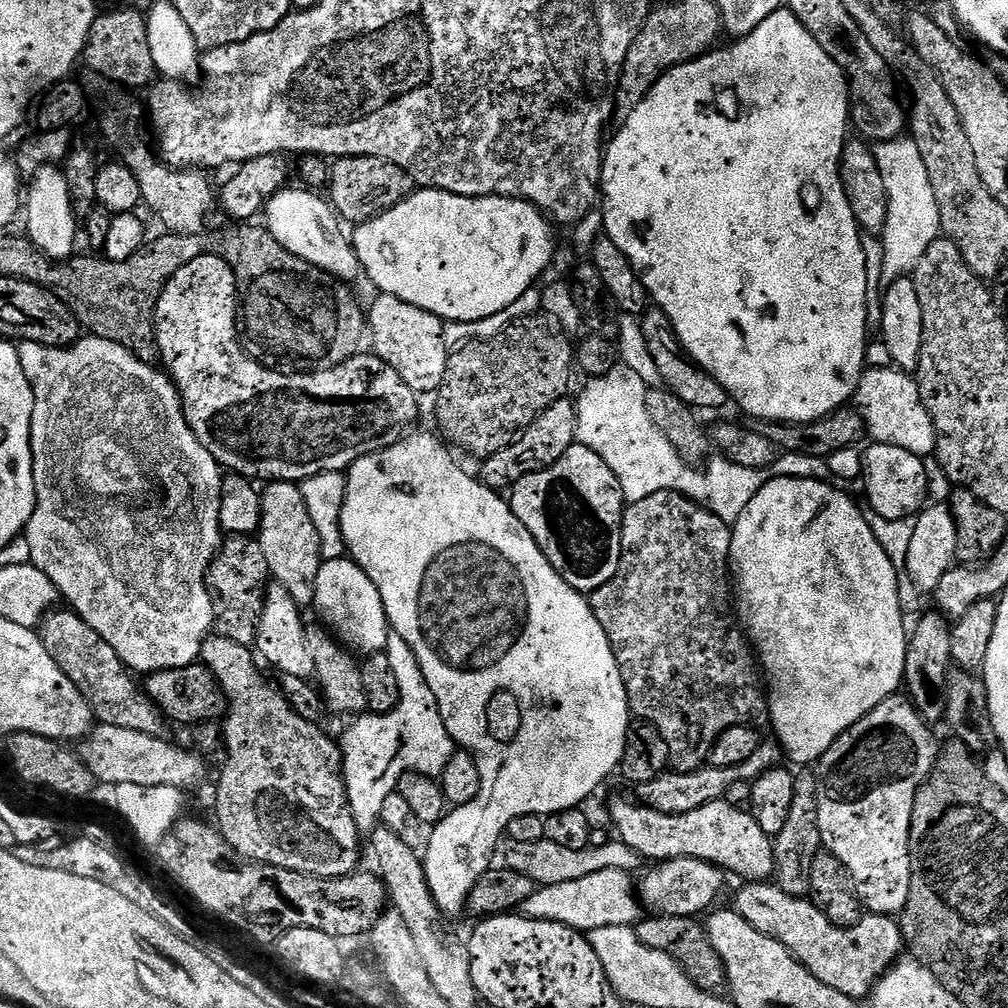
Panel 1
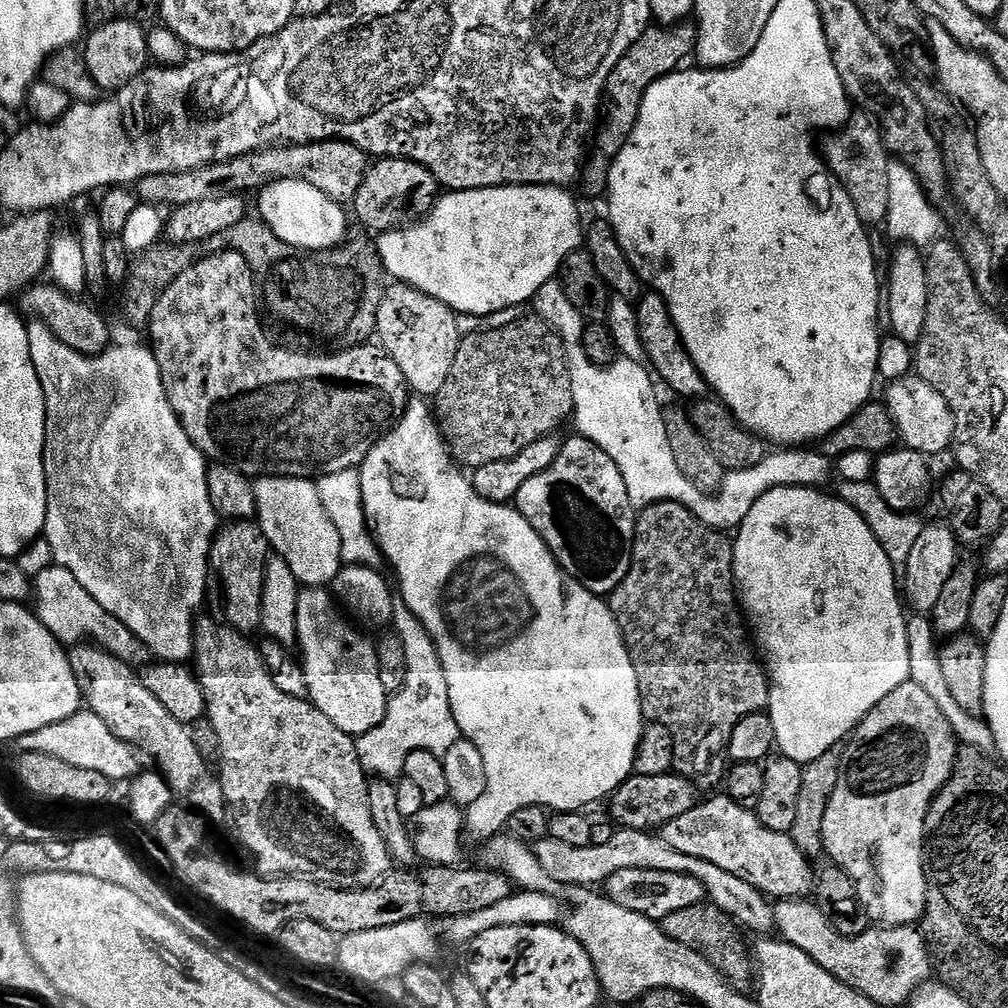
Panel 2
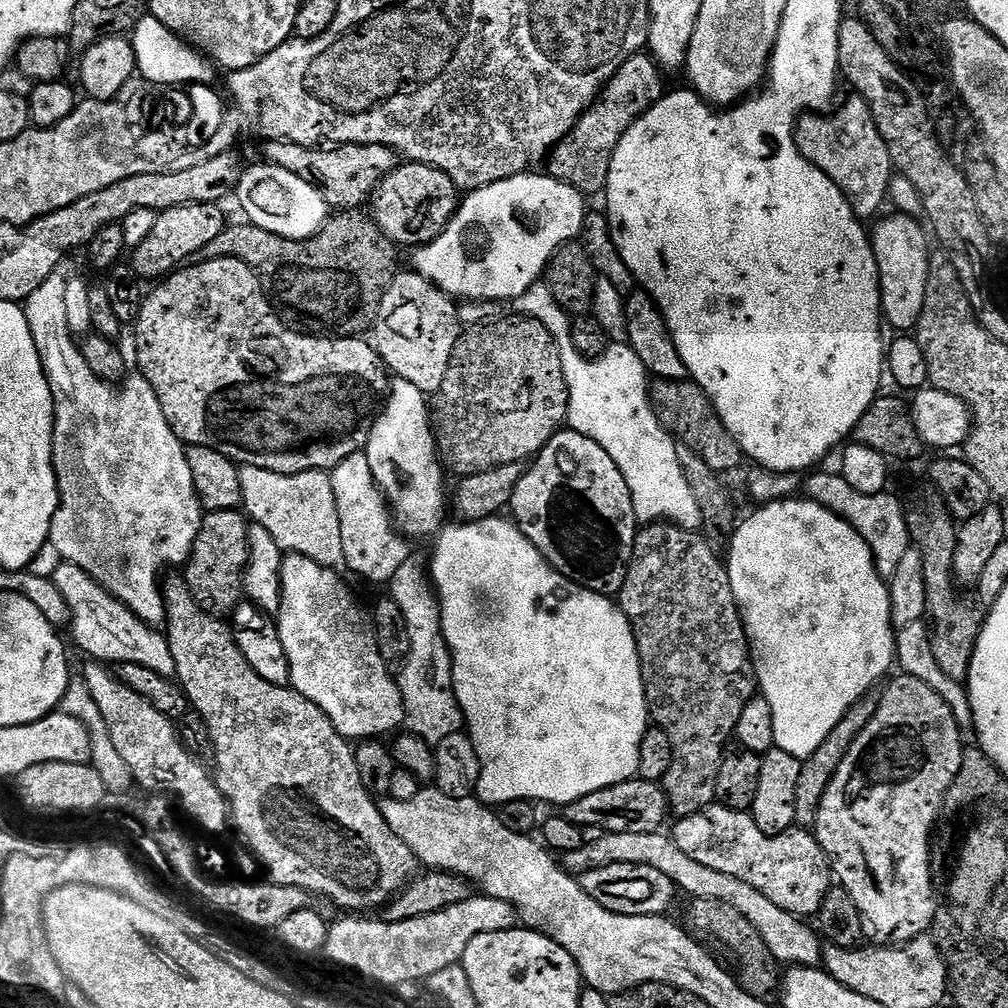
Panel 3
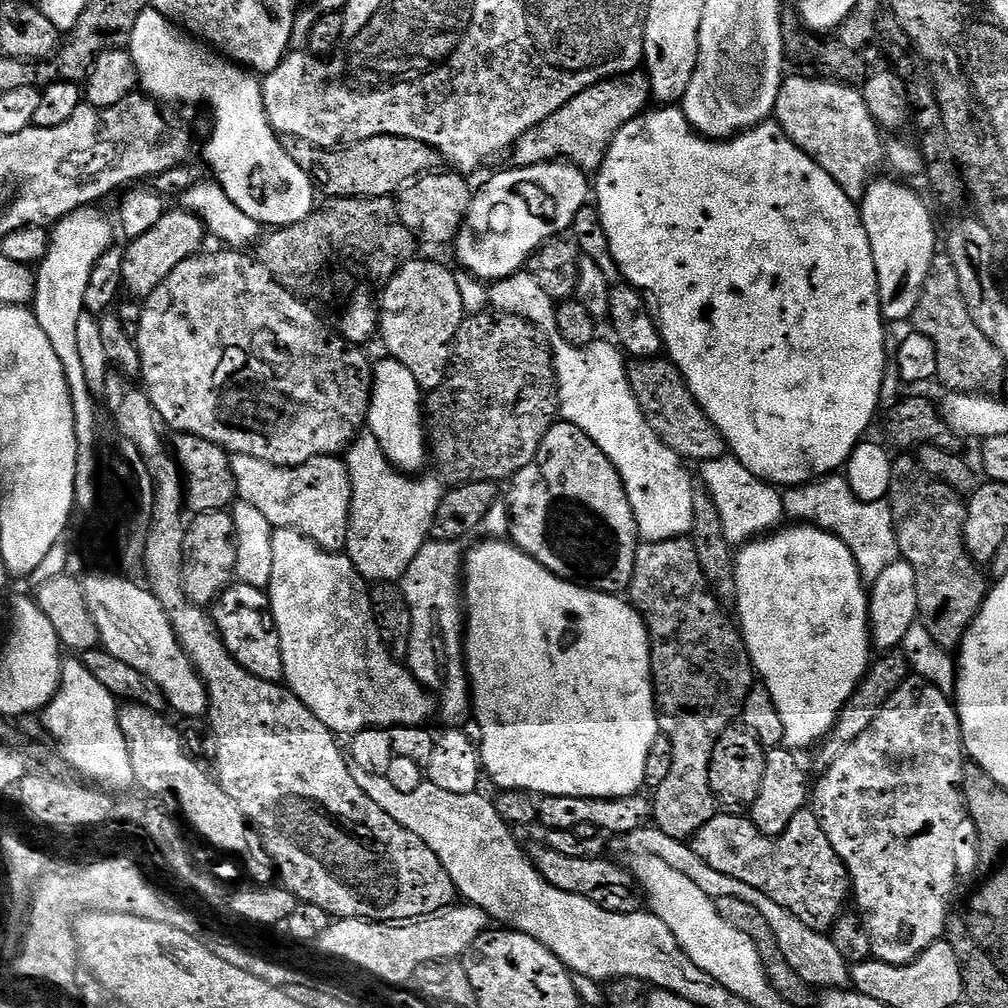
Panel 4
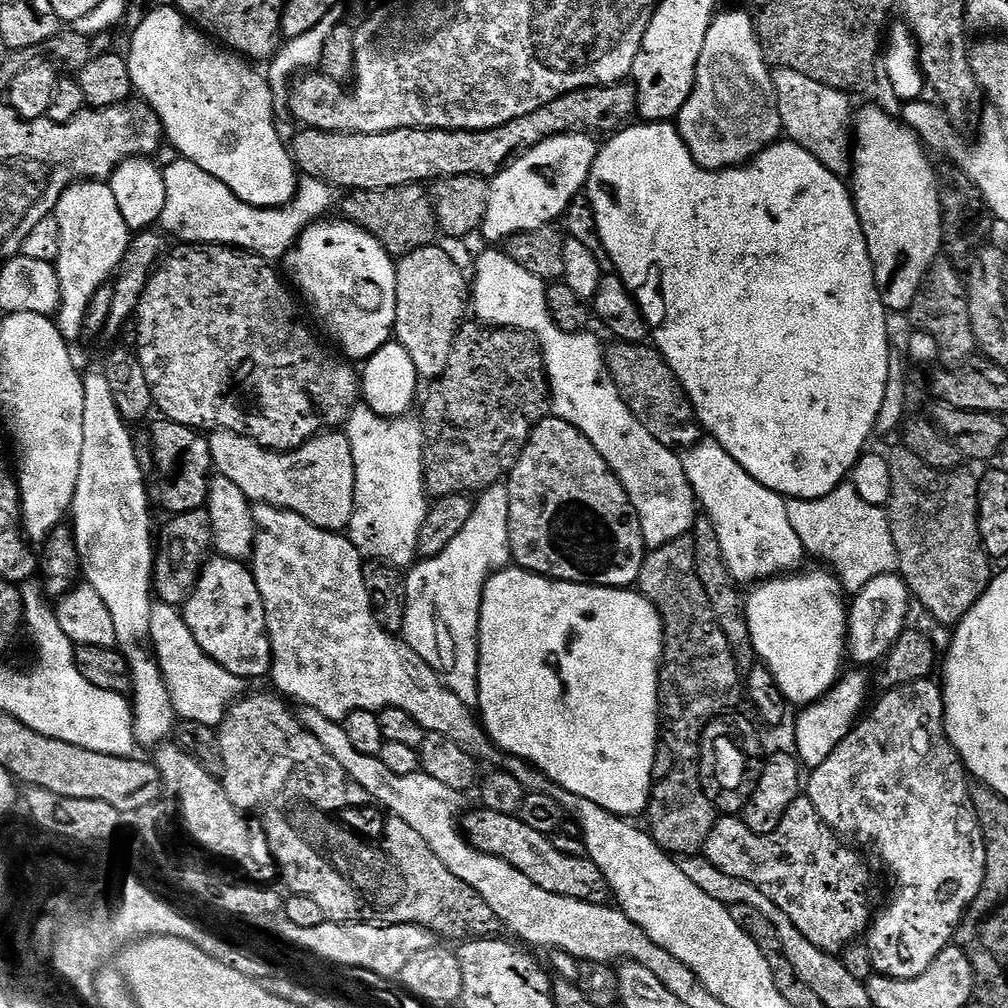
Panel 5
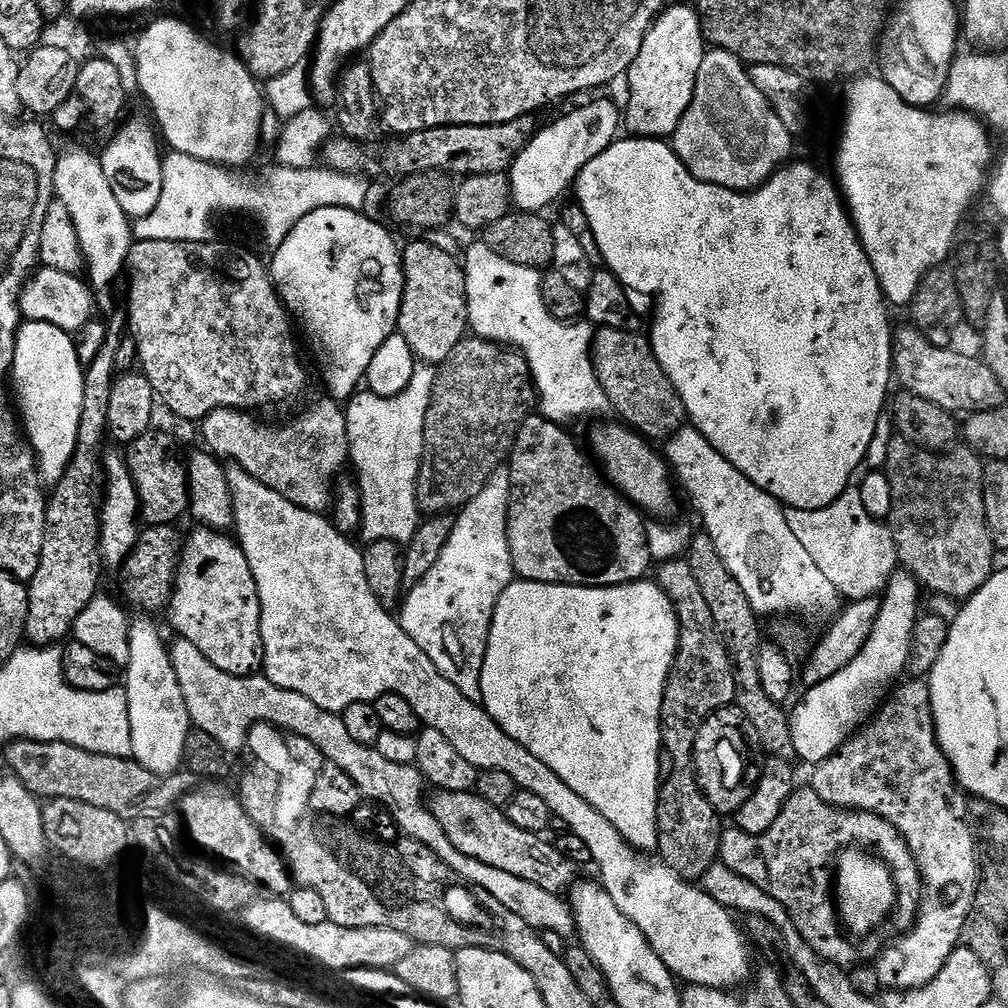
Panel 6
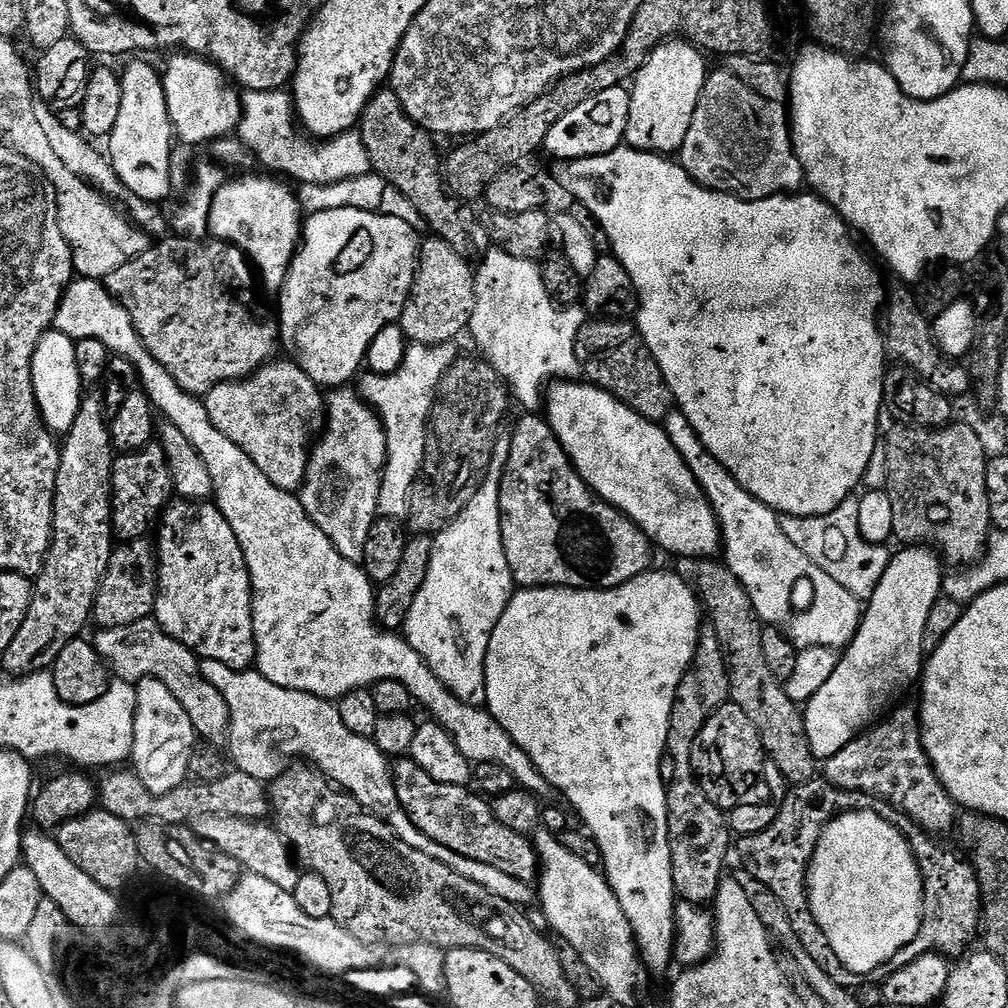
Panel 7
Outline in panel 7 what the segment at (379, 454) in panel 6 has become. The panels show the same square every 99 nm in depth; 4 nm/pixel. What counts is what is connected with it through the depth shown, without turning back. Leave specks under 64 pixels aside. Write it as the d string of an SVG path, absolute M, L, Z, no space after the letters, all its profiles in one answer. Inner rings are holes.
M409 343L406 354L402 358L402 366L394 370L388 376L379 374L369 375L369 380L364 385L359 385L358 391L373 408L377 416L384 423L386 434L386 450L388 456L384 462L384 474L380 482L380 507L379 515L384 518L404 518L408 515L408 499L412 483L416 481L416 475L424 461L424 451L428 441L428 417L432 415L432 403L440 391L442 378L450 370L450 366L458 359L457 345L450 344L414 344Z

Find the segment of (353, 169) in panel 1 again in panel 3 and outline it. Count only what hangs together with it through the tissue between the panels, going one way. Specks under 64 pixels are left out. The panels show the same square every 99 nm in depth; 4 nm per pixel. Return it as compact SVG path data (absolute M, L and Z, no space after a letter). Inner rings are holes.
M415 162L401 163L370 197L372 219L397 246L420 246L432 240L452 220L457 207L458 189L454 181L442 170Z

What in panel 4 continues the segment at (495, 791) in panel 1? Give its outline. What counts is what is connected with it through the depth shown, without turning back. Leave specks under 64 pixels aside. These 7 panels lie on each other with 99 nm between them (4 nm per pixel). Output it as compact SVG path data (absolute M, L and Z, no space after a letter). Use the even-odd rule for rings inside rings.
M384 358L372 370L372 399L368 402L367 431L382 446L386 458L396 468L405 474L416 474L420 467L426 464L426 428L422 423L422 390L418 382L414 382L414 374L402 366L402 362ZM500 538L485 539L485 544L480 544L472 553L467 553L462 564L462 604L466 609L466 627L464 630L464 658L468 670L468 683L472 690L472 710L474 713L474 724L480 727L478 735L478 747L480 749L480 762L482 772L497 785L500 790L513 788L523 792L531 792L545 796L584 796L586 798L602 798L603 800L613 800L619 796L635 796L644 788L644 775L646 774L646 758L650 755L650 746L654 746L654 738L661 735L660 721L656 711L656 694L652 691L652 651L648 645L648 627L644 624L644 619L640 613L632 607L627 599L610 592L595 592L592 588L583 588L581 584L571 584L569 580L558 578L550 570L546 570L534 558L530 558L521 548L517 548L511 542L505 542Z

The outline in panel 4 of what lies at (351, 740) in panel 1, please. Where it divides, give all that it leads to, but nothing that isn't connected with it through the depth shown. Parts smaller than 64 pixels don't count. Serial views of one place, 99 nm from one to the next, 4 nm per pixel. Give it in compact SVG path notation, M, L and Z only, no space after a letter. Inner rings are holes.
M429 542L418 550L402 577L404 601L408 603L412 632L409 634L410 646L406 657L407 667L413 676L424 685L429 693L438 701L438 716L445 720L448 728L465 727L464 723L473 719L472 690L468 683L468 670L464 658L464 630L466 616L462 611L462 552L461 545L456 542Z

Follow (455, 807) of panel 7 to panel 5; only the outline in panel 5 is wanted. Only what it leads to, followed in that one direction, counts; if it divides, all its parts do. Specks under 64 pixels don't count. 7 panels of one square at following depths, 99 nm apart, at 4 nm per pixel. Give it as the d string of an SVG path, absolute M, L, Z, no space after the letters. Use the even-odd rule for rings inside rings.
M481 807L479 811L472 813L469 811L462 820L462 831L468 843L473 844L479 852L510 862L514 870L522 870L522 874L526 874L526 878L530 878L534 886L542 886L542 890L550 890L550 894L558 894L562 898L578 898L582 902L591 904L607 905L609 903L612 891L606 882L606 874L602 874L602 870L598 870L598 866L594 866L592 860L570 858L570 854L562 854L562 850L554 850L551 839L538 834L538 830L533 830L531 826L526 826L526 822L522 822L519 815L494 814L494 810L485 807Z

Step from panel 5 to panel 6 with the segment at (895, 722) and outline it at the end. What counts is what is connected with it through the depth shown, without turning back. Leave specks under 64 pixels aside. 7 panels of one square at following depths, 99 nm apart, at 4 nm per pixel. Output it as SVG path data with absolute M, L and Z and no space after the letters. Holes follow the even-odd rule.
M905 679L856 735L851 736L833 756L815 765L811 772L810 786L824 802L833 804L835 808L859 810L864 814L873 812L881 816L886 823L896 827L897 834L908 843L909 850L914 854L925 883L924 886L922 884L922 899L918 904L921 916L916 920L916 929L906 933L901 940L894 941L874 960L874 967L881 989L897 988L905 992L908 988L926 986L938 978L938 970L946 966L946 958L950 958L953 950L961 947L964 920L970 914L980 878L977 838L968 814L969 797L956 781L956 775L936 737L927 679Z

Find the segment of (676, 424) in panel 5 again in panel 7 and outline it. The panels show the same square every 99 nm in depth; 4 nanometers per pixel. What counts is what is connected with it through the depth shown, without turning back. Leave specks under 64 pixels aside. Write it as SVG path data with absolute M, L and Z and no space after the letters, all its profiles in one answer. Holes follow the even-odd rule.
M596 318L585 323L576 339L576 357L580 363L580 372L587 383L606 390L618 398L630 410L642 414L642 418L663 422L673 411L672 391L664 381L658 362L650 354L635 323L627 324L623 318Z

